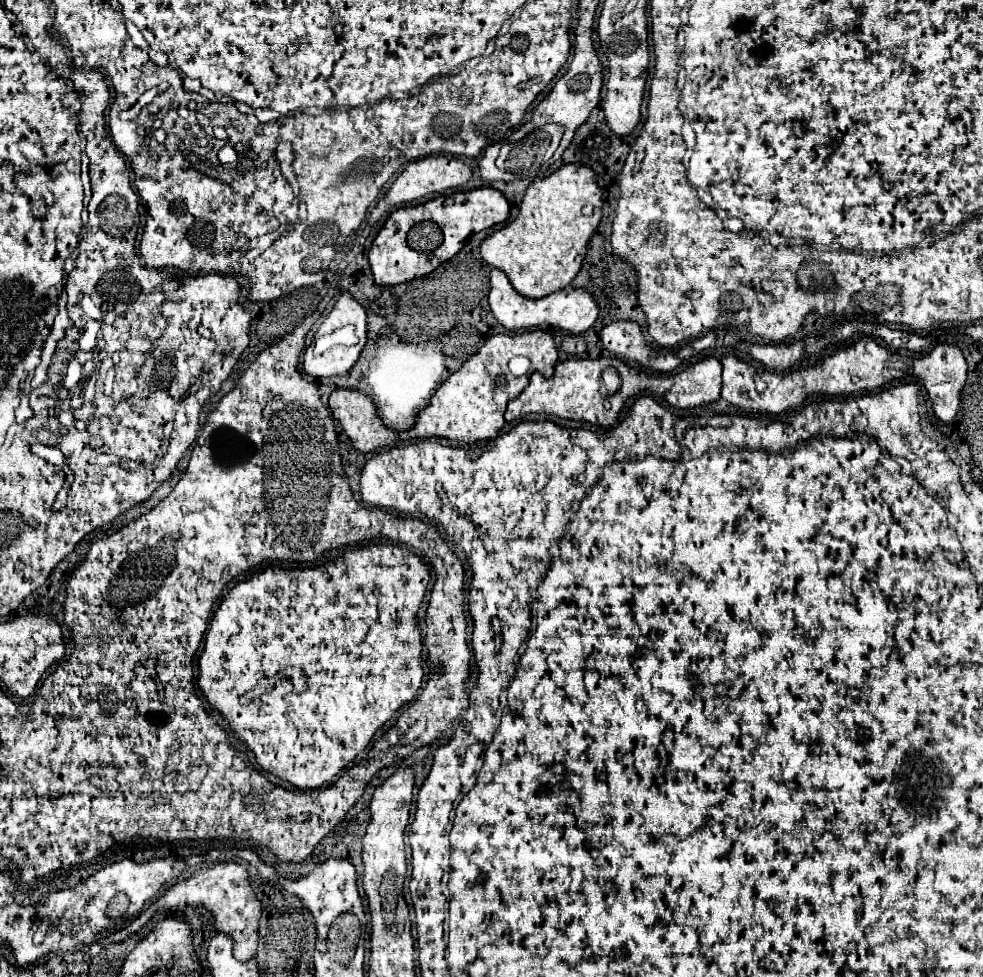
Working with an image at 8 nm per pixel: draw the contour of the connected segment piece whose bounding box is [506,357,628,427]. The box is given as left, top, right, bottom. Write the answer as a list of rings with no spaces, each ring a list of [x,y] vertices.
[[[568,359],[564,363],[556,365],[554,377],[546,379],[540,373],[534,373],[530,377],[528,387],[508,403],[506,411],[506,421],[518,421],[524,415],[530,413],[546,413],[546,415],[556,415],[562,419],[574,419],[590,425],[600,425],[600,427],[610,427],[618,421],[618,413],[624,407],[628,399],[628,387],[622,387],[614,395],[602,395],[600,393],[600,375],[602,371],[610,365],[608,359]]]

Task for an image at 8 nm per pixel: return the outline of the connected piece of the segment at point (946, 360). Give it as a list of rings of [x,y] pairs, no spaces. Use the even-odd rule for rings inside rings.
[[[940,343],[932,349],[932,353],[916,359],[914,363],[914,375],[924,379],[924,387],[934,403],[934,413],[942,423],[950,423],[956,417],[958,405],[960,405],[960,391],[966,383],[966,359],[962,351],[952,343]]]

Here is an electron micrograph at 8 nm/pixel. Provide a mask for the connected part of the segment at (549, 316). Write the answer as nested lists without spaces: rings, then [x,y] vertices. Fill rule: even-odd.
[[[492,269],[490,273],[490,309],[494,313],[494,317],[506,327],[506,329],[522,329],[522,327],[558,327],[564,331],[572,331],[574,335],[584,333],[586,329],[590,329],[594,325],[594,321],[598,319],[598,303],[592,297],[592,293],[584,291],[584,289],[574,289],[574,287],[564,287],[558,293],[550,293],[548,297],[542,299],[528,299],[528,297],[520,297],[516,293],[516,289],[510,285],[508,277],[502,271]]]

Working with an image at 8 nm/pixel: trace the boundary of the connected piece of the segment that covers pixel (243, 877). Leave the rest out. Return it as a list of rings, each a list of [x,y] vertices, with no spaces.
[[[218,863],[216,867],[198,871],[195,875],[187,878],[186,881],[178,882],[166,891],[172,895],[170,907],[177,904],[184,905],[204,905],[212,911],[216,919],[216,929],[228,933],[236,947],[234,947],[234,957],[244,961],[252,959],[256,955],[258,947],[258,923],[264,913],[264,905],[258,899],[256,891],[252,889],[250,875],[244,865],[240,863]]]

